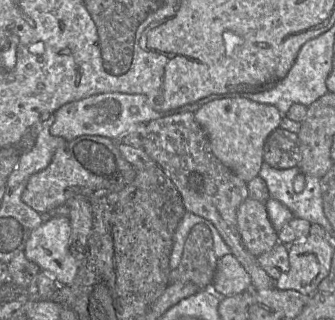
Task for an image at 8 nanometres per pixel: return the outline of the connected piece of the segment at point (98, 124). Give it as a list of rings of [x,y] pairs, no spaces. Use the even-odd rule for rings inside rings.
[[[101,93],[61,106],[55,113],[55,121],[50,132],[66,141],[83,135],[97,135],[120,141],[120,137],[137,124],[148,123],[163,116],[165,116],[165,113],[154,110],[144,94]]]

